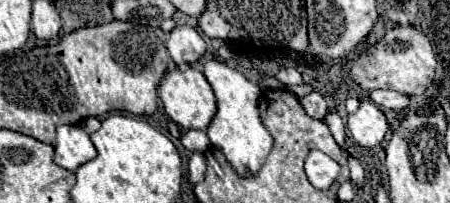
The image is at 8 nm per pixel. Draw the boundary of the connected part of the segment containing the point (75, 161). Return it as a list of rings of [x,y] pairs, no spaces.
[[[59,125],[57,127],[57,141],[55,141],[55,163],[77,171],[83,163],[97,157],[95,145],[91,143],[89,135],[79,125]]]

